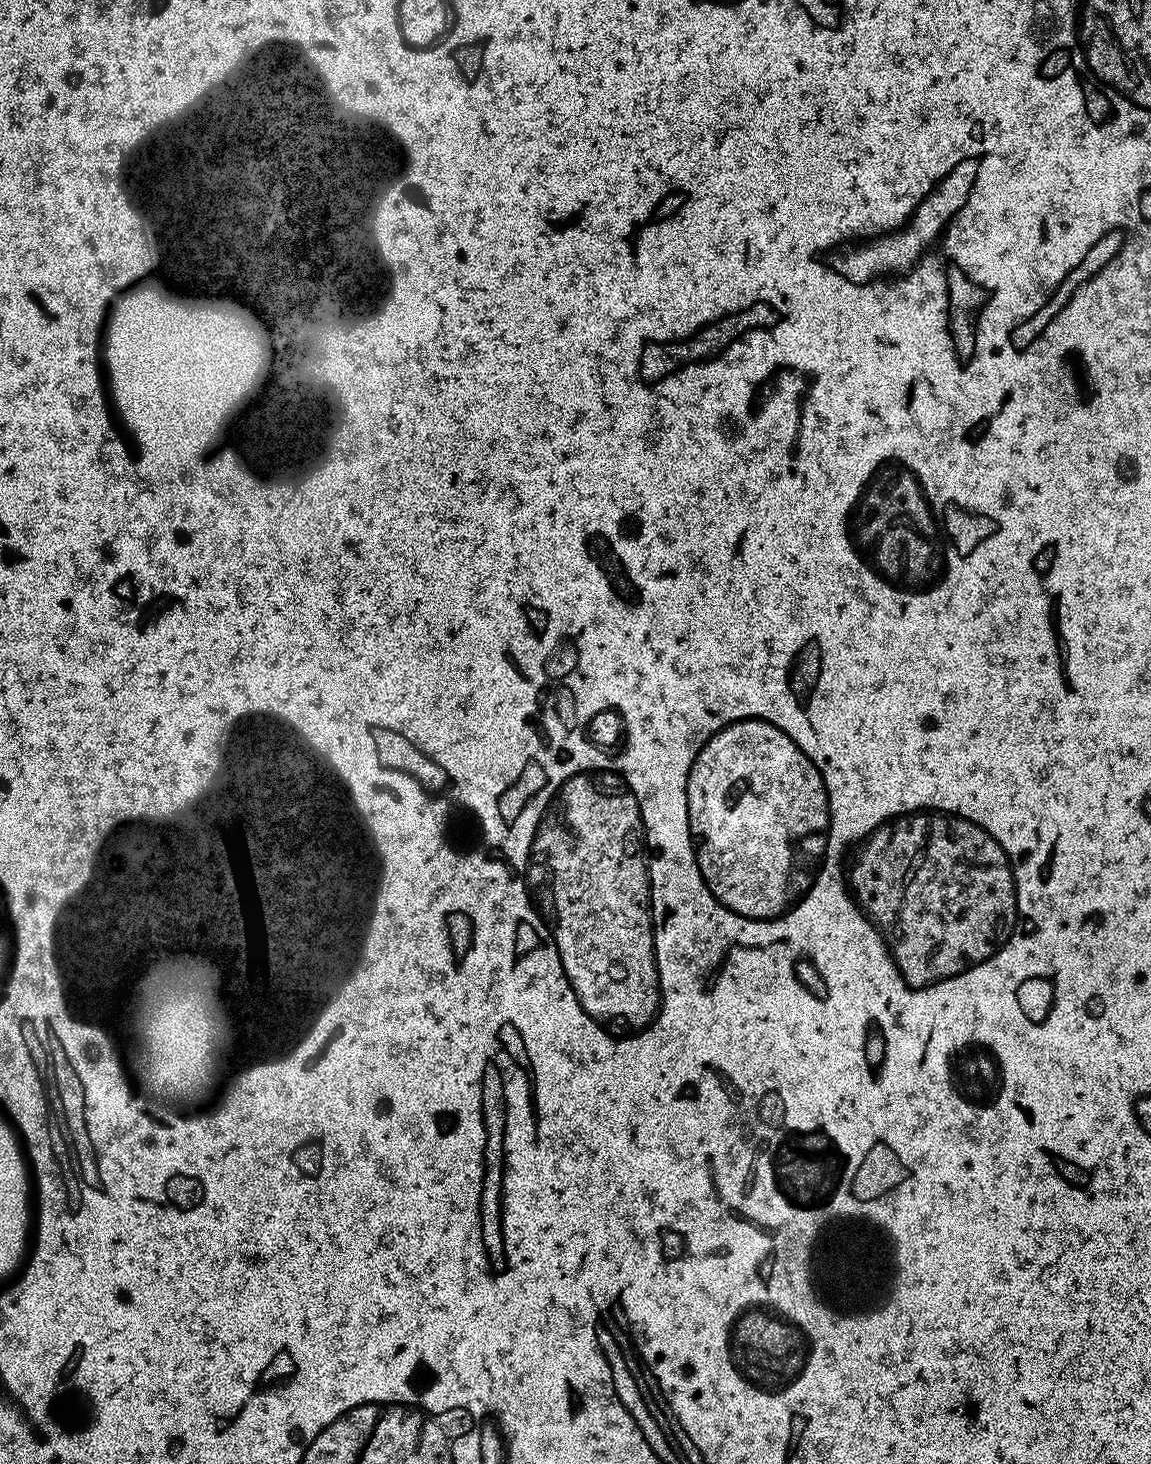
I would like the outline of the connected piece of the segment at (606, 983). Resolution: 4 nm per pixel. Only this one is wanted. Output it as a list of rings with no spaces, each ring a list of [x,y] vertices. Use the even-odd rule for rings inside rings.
[[[596,764],[596,768],[576,768],[576,772],[568,772],[568,776],[564,776],[564,780],[560,780],[560,784],[548,792],[548,800],[544,800],[540,816],[536,816],[536,828],[532,828],[532,840],[528,840],[528,852],[524,852],[520,888],[524,888],[524,900],[528,900],[532,916],[540,920],[540,928],[544,928],[544,936],[548,936],[548,944],[552,944],[556,951],[564,984],[568,984],[568,992],[572,992],[576,1008],[588,1016],[588,1024],[604,1032],[608,1040],[616,1040],[616,1044],[624,1044],[624,1040],[640,1040],[644,1032],[652,1032],[652,1028],[660,1024],[660,1016],[664,1016],[664,976],[660,976],[660,952],[656,952],[656,884],[652,880],[652,839],[648,836],[648,820],[644,820],[644,804],[640,804],[640,796],[636,796],[632,780],[628,780],[620,768],[604,768],[604,764]]]

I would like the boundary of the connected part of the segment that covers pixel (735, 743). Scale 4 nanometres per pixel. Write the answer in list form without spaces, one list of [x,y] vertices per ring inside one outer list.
[[[736,716],[736,720],[728,720],[728,724],[720,724],[716,732],[708,732],[704,740],[700,740],[700,748],[692,752],[692,764],[688,764],[688,772],[684,772],[684,828],[690,829],[688,848],[695,860],[701,862],[700,880],[710,886],[724,884],[718,888],[719,899],[726,906],[728,916],[736,916],[736,920],[748,920],[748,924],[781,924],[788,916],[796,916],[800,908],[804,908],[808,896],[820,884],[820,876],[824,876],[824,868],[828,868],[828,852],[832,850],[830,834],[830,810],[828,799],[828,780],[824,780],[824,768],[812,760],[812,752],[796,740],[796,716],[788,716],[788,724],[784,724],[784,716]]]

